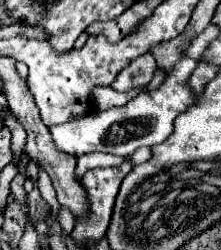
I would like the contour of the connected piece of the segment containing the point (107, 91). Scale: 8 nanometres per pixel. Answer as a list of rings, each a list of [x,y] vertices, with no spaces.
[[[144,86],[130,91],[130,93],[118,93],[114,91],[112,87],[102,87],[102,89],[94,89],[92,93],[92,99],[96,103],[96,107],[100,111],[106,111],[106,109],[112,109],[112,107],[122,107],[124,103],[128,103],[134,95],[138,95]]]

